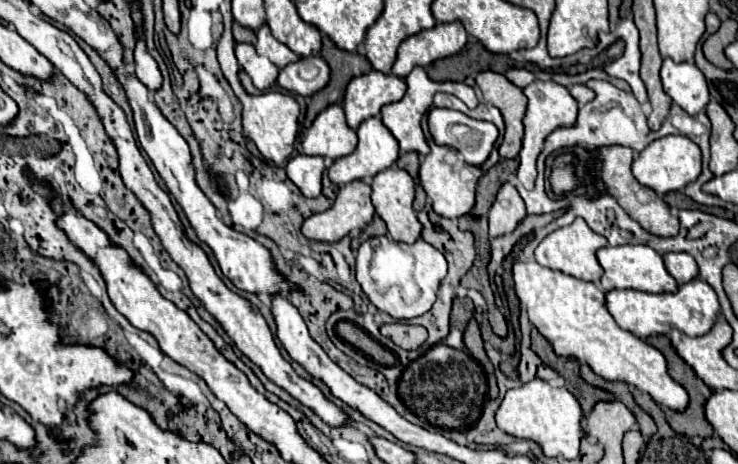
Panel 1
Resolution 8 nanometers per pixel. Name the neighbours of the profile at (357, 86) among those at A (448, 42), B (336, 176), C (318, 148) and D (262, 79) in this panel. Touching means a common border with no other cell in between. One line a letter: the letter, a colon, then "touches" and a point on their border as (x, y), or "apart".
A: touches (397, 76)
B: touches (367, 118)
C: touches (345, 119)
D: apart

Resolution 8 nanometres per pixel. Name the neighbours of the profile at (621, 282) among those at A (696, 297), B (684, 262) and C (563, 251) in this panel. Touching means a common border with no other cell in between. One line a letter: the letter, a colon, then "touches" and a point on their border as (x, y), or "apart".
A: touches (644, 290)
B: touches (669, 272)
C: touches (599, 262)

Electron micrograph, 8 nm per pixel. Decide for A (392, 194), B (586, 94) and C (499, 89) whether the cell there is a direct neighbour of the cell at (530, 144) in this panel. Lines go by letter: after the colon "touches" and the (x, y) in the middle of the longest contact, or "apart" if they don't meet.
A: apart
B: touches (573, 97)
C: touches (523, 123)

